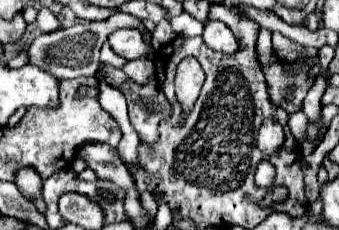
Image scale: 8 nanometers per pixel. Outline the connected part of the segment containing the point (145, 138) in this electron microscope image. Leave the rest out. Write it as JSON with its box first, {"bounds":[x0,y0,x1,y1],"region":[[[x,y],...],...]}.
{"bounds":[98,63,172,145],"region":[[[108,63],[100,65],[98,77],[124,93],[128,101],[128,115],[130,115],[132,127],[136,129],[144,145],[152,145],[152,141],[160,137],[160,131],[158,131],[160,121],[172,113],[172,107],[166,101],[160,83],[152,81],[148,85],[138,85],[130,81],[122,69],[116,69]]]}

